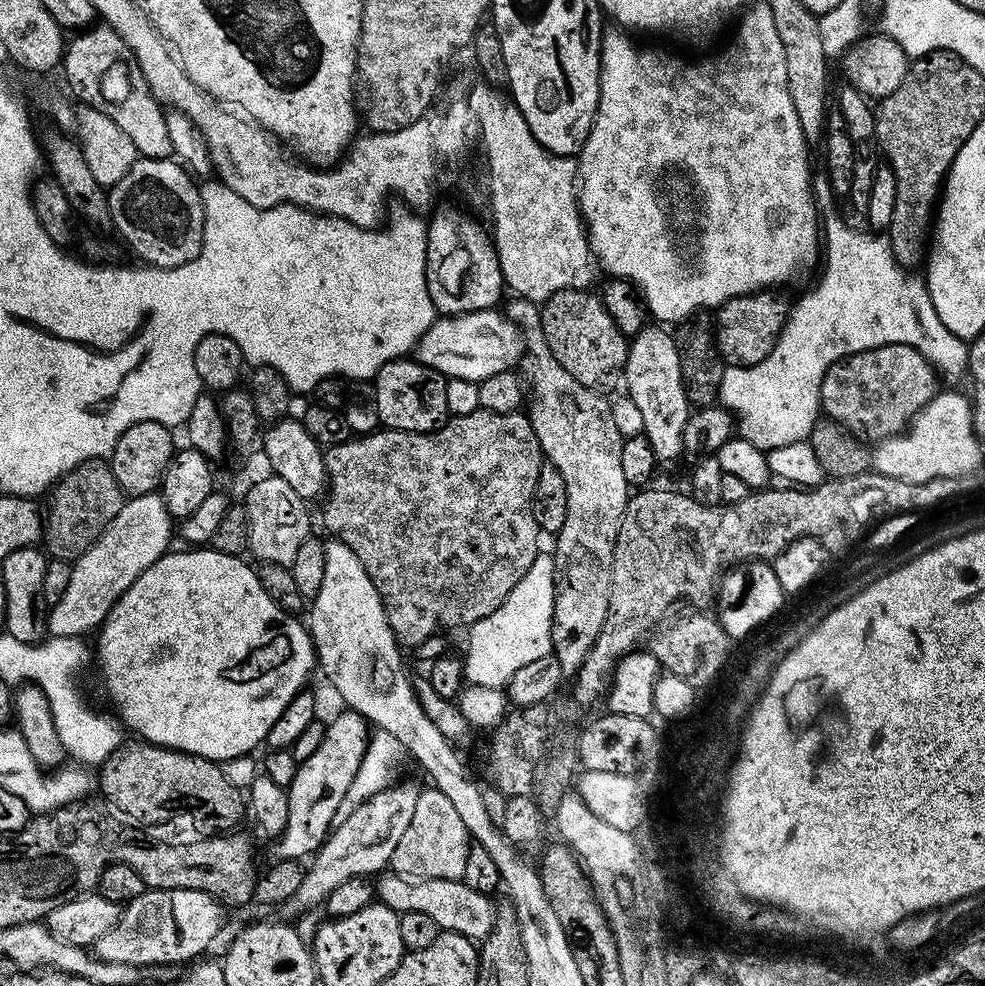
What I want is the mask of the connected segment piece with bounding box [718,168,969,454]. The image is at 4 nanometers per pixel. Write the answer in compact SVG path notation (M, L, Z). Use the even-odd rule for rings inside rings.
M823 168L812 175L812 192L820 217L822 244L824 240L824 273L813 292L806 293L797 304L791 305L790 315L770 354L757 364L725 367L718 389L719 403L738 418L739 435L768 454L772 454L775 448L788 448L799 440L807 441L811 437L822 412L822 378L831 364L844 357L888 344L905 344L916 348L941 377L944 375L956 380L965 375L968 366L969 345L942 326L927 285L918 284L912 274L901 268L893 258L892 243L887 233L862 232L847 226L838 214L838 198L833 194L828 172Z

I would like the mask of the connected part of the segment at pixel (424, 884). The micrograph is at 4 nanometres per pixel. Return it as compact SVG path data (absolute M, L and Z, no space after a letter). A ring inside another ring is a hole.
M386 872L377 879L376 894L381 903L395 912L409 913L419 910L422 914L430 914L441 931L461 933L474 942L487 938L496 920L495 901L492 902L487 893L473 890L470 886L466 886L463 880L455 877L450 879L421 877L415 880L399 873Z

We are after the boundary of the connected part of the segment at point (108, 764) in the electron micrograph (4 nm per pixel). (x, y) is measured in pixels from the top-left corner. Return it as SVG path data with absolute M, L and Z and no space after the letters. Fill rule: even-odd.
M125 739L104 763L99 765L98 772L98 792L100 788L101 794L113 804L111 807L121 817L140 826L164 824L167 820L174 819L179 812L189 812L194 819L208 823L209 833L228 834L239 829L236 827L239 826L240 819L246 816L246 800L241 789L235 788L230 778L226 778L223 767L217 761L207 760L189 752L179 752L173 748L163 748L161 744L152 744L149 740Z

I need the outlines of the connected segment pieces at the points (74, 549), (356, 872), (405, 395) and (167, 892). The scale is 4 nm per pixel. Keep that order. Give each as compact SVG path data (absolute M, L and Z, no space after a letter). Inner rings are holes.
M92 457L75 465L64 474L53 487L50 508L46 510L44 548L47 555L55 560L75 562L90 545L100 537L104 528L117 516L125 502L121 483L115 478L111 463L103 457ZM68 532L68 538L64 538ZM74 534L86 534L88 540L72 540Z
M393 782L369 800L364 800L362 806L343 817L328 833L324 845L311 857L302 886L298 886L298 894L282 905L282 912L291 916L288 918L296 918L310 907L323 905L334 886L342 886L342 882L359 876L375 877L391 865L394 850L398 850L402 834L406 834L414 818L414 808L422 791L421 785L400 783Z
M389 359L374 377L376 400L374 407L379 423L393 432L435 432L448 423L450 413L446 406L446 383L437 373L413 362L407 368Z
M154 888L130 900L119 921L94 945L97 959L146 968L150 964L192 962L205 955L224 920L223 905L208 892L189 888Z

